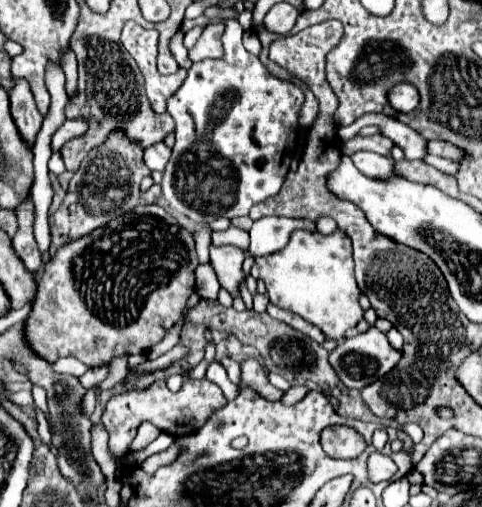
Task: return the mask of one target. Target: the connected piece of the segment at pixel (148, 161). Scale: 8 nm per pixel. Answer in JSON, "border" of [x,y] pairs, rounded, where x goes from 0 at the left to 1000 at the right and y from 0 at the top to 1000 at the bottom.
{"border":[[[328,280],[311,292],[299,292],[299,323],[311,335],[340,335],[353,316],[353,304],[357,304],[357,296],[344,292],[340,280]]]}

